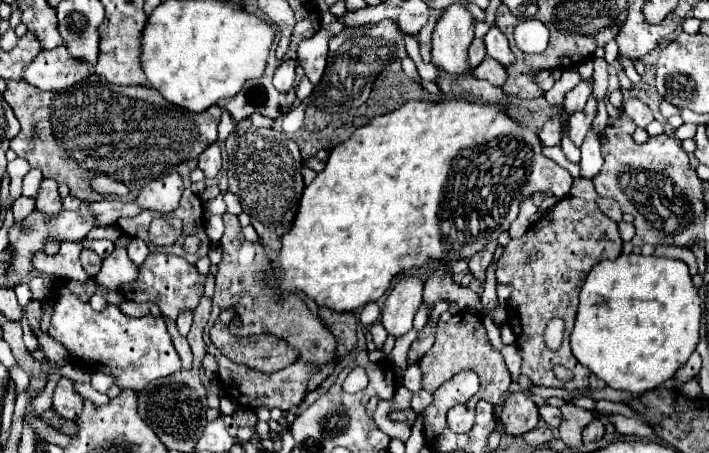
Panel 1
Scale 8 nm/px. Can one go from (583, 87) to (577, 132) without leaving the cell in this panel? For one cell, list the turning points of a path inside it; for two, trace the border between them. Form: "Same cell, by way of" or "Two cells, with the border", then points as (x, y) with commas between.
Two cells, with the border (570, 113), (581, 112), (582, 110), (584, 110), (588, 98), (591, 96), (591, 94)

